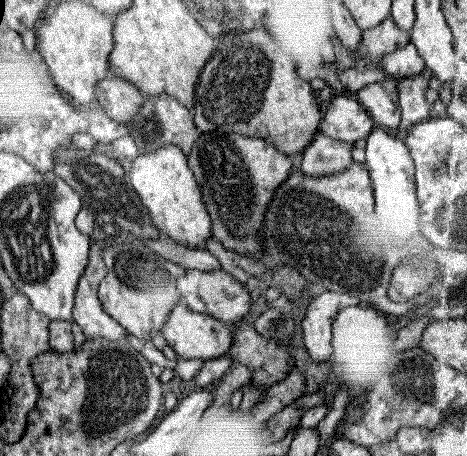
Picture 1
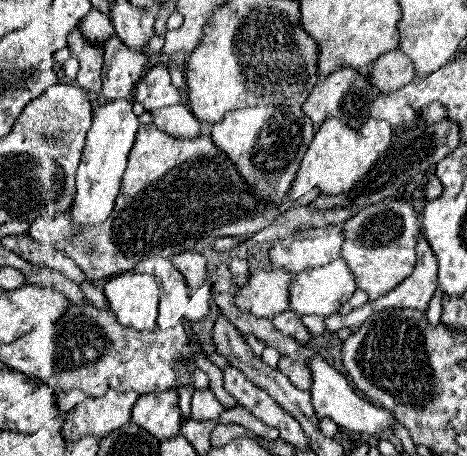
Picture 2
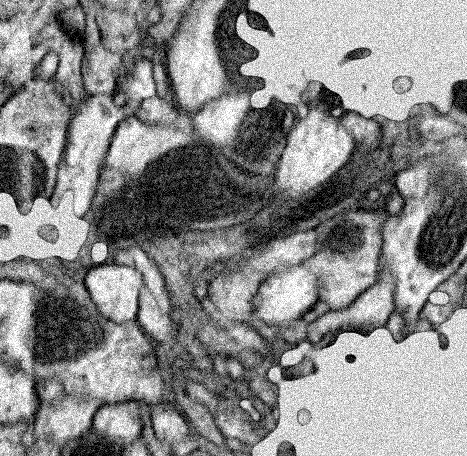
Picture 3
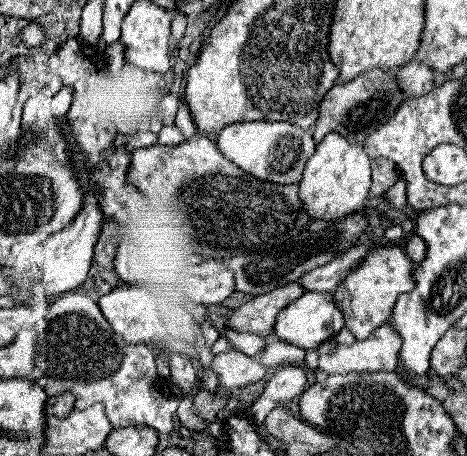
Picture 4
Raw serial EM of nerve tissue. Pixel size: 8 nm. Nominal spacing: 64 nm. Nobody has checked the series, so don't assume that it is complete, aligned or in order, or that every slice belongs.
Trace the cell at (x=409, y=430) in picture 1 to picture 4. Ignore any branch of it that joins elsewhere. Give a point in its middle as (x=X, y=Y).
(x=59, y=406)

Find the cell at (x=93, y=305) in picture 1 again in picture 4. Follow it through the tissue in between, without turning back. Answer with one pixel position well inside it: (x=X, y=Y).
(x=379, y=354)

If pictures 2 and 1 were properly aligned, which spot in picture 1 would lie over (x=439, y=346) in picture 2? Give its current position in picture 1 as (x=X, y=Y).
(x=70, y=381)

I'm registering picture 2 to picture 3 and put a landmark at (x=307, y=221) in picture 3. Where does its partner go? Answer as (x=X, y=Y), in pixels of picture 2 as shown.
(x=346, y=209)

